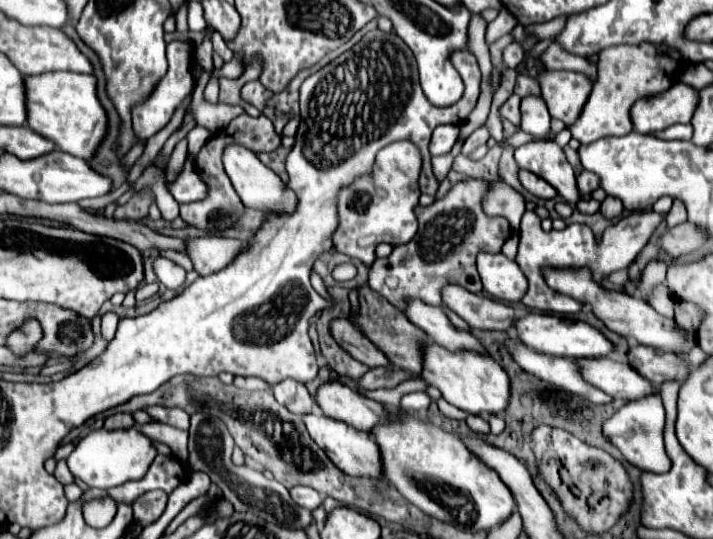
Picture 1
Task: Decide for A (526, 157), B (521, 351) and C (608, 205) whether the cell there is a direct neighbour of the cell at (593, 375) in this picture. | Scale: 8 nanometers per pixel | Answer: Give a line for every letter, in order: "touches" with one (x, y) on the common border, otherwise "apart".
A: apart
B: touches (591, 384)
C: apart

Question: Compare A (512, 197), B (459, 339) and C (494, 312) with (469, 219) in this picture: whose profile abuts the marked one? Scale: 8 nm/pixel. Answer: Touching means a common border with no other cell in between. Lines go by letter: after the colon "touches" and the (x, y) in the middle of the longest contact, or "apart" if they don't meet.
A: touches (495, 215)
B: touches (420, 300)
C: touches (461, 287)

